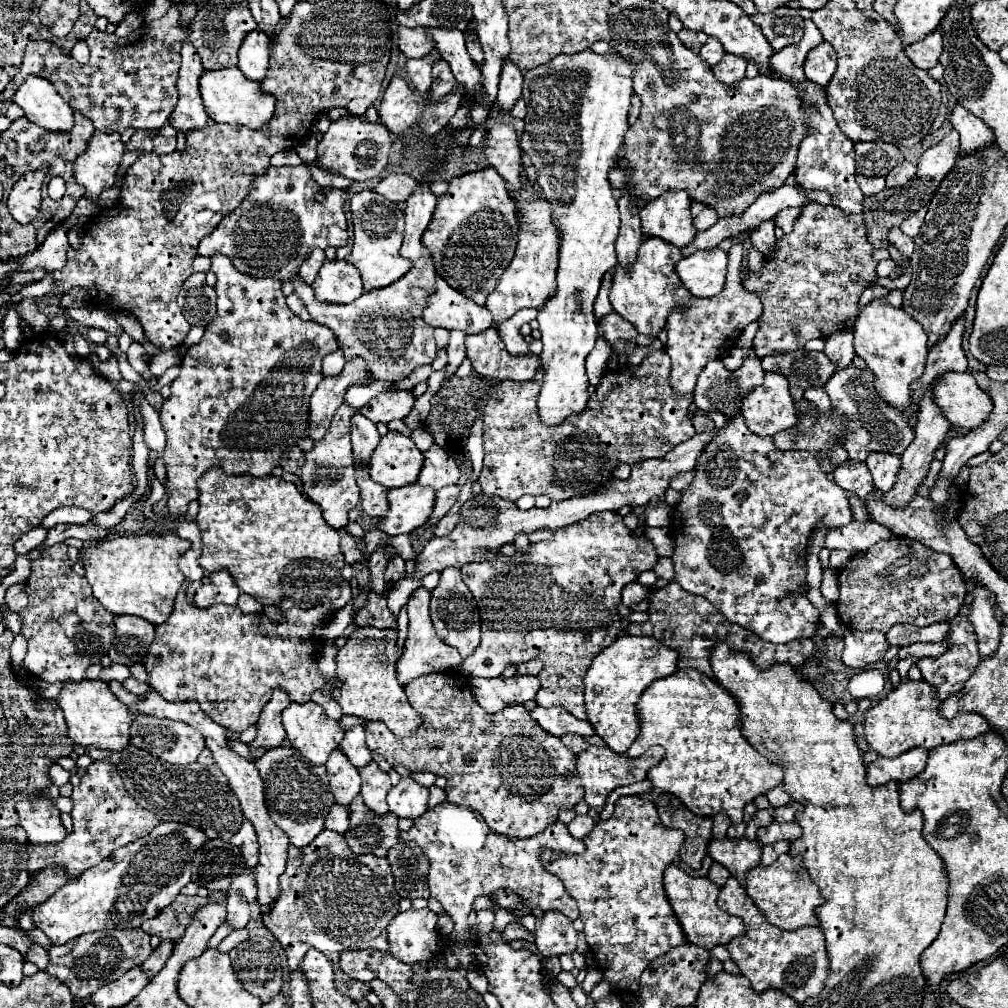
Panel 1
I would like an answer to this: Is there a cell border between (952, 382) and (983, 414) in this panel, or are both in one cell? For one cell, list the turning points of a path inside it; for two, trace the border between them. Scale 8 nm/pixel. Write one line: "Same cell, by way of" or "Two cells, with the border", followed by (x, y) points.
Same cell, by way of (974, 415)

